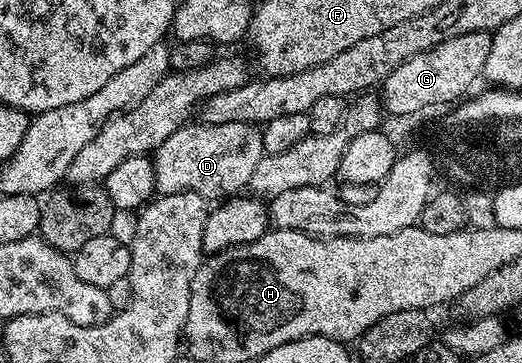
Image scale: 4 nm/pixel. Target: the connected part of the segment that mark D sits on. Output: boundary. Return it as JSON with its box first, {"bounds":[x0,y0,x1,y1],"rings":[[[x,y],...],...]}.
{"bounds":[152,121,264,197],"rings":[[[190,121],[171,133],[171,137],[167,137],[167,141],[152,152],[156,194],[195,191],[206,197],[221,194],[225,197],[236,196],[248,188],[251,172],[264,154],[261,127],[256,123],[215,125]]]}

